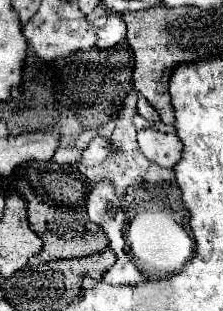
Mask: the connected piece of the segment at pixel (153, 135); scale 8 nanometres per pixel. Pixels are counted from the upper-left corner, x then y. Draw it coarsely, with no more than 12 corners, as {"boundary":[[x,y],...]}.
{"boundary":[[138,131],[142,153],[160,167],[182,155],[176,133]]}

